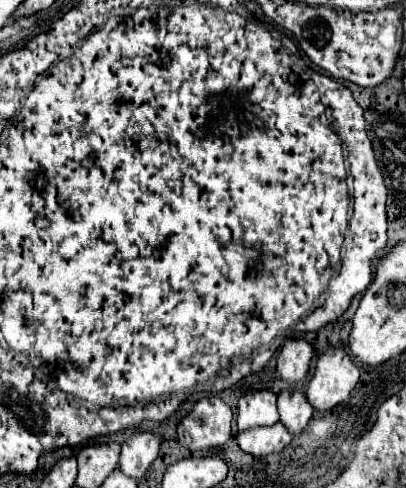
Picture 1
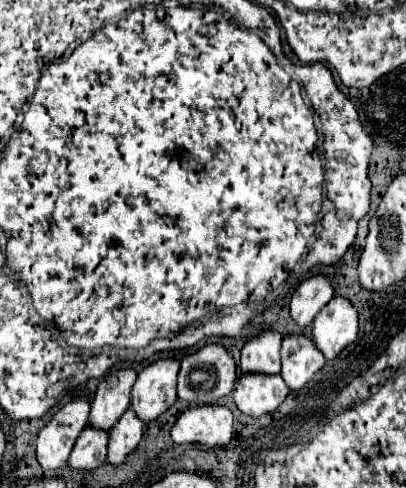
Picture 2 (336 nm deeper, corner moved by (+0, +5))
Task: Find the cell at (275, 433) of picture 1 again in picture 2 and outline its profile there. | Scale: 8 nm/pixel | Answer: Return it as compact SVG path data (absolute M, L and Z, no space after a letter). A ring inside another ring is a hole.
M259 373L241 375L233 391L237 409L253 419L275 413L287 395L289 395L289 389L281 379L281 375L269 377Z

